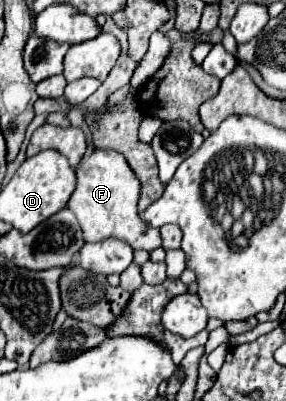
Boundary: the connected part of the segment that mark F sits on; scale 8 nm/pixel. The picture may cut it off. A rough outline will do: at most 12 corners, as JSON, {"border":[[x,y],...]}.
{"border":[[122,154],[76,168],[68,208],[86,242],[160,246],[138,218],[140,182]]}

